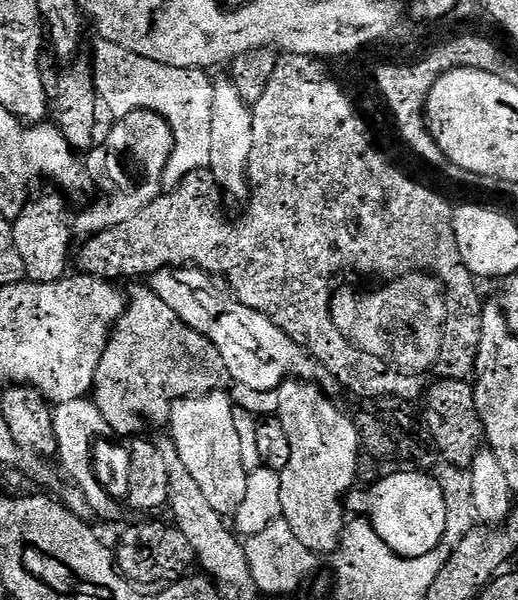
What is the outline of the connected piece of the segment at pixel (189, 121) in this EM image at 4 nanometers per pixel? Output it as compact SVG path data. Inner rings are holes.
M98 39L95 44L92 54L94 85L101 106L114 115L154 112L174 134L174 148L171 151L169 148L160 172L161 186L172 188L188 177L188 173L203 170L210 161L208 141L214 88L211 76L206 76L209 74L205 70L152 66L144 57L128 53L128 49L112 45L112 41Z

